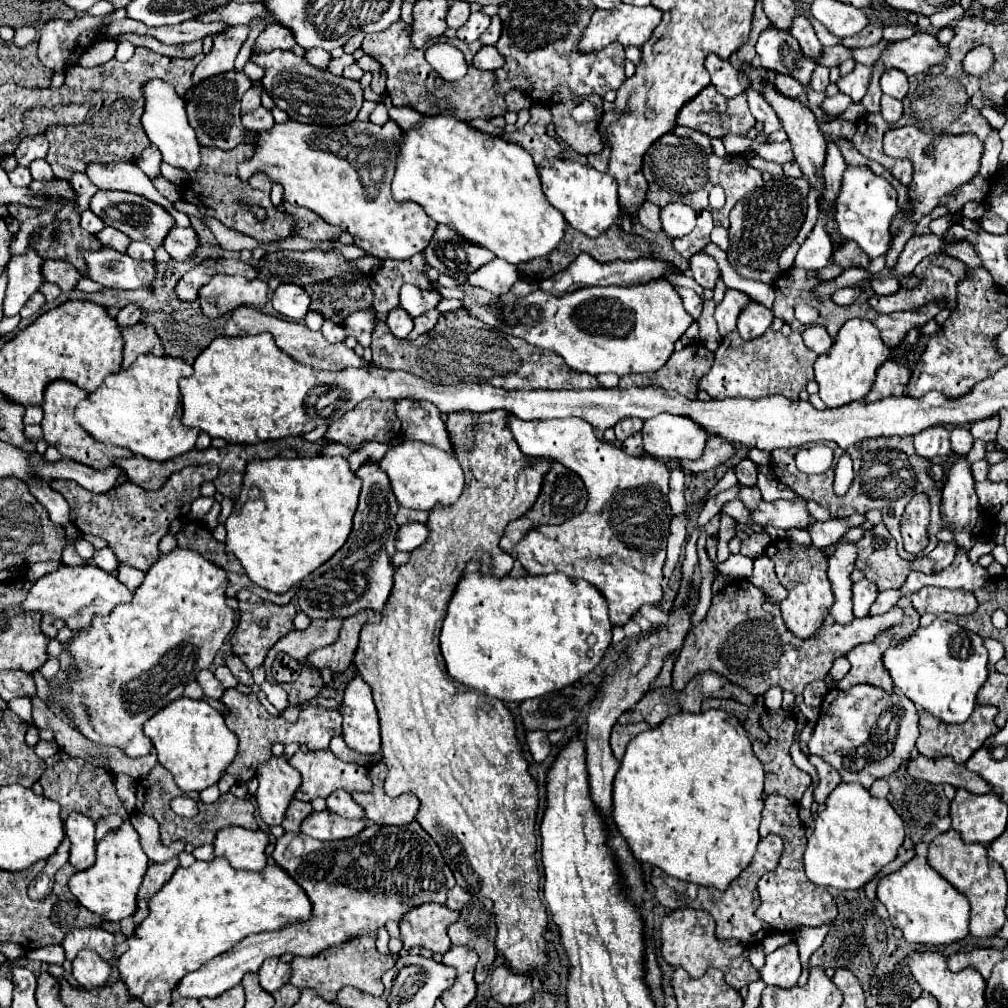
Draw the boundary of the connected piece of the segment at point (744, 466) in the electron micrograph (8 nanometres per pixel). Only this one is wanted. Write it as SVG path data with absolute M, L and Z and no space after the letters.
M744 458L742 462L738 462L738 464L736 464L734 472L736 472L736 478L738 478L738 482L740 482L740 484L746 484L746 486L750 486L750 484L756 484L758 466L756 466L752 460Z

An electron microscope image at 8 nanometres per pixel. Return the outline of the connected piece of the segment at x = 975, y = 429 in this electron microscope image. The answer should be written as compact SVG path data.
M996 416L996 418L982 418L980 422L972 422L970 424L970 434L972 434L972 438L996 440L998 426L1000 426L1000 416Z

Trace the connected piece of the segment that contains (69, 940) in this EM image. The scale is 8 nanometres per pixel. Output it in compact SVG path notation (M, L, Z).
M72 928L66 934L62 946L66 950L68 960L76 958L76 952L86 950L86 948L98 952L104 960L114 958L114 934L102 928Z

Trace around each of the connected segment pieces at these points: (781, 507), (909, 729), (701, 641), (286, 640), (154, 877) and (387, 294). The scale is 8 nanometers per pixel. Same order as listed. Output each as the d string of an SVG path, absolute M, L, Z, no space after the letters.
M760 500L760 504L754 510L750 510L750 520L760 526L788 530L794 526L806 528L814 518L810 516L804 500Z
M858 684L848 690L832 688L826 694L824 702L820 704L820 718L808 742L808 750L826 760L834 770L838 770L844 782L858 782L864 788L870 788L874 780L890 776L904 762L910 760L910 752L916 746L916 738L918 738L918 710L910 698L906 698L904 694L886 694L884 690L870 684Z
M732 580L730 586L712 598L712 606L704 622L686 634L684 646L676 654L672 688L682 690L696 674L712 670L746 688L754 696L764 694L774 684L780 684L792 694L802 694L806 684L822 680L828 674L836 658L846 656L862 642L872 642L880 630L888 630L900 622L904 622L904 610L896 606L882 616L856 618L848 626L822 626L812 638L800 640L782 622L778 604L766 602L762 590L752 582Z
M330 618L330 620L312 620L312 624L306 630L292 630L288 636L280 638L266 656L266 678L272 680L270 668L278 652L314 652L318 648L324 648L332 642L336 642L342 626L342 618Z
M168 860L164 864L152 864L144 876L144 882L140 886L140 892L138 892L138 910L134 914L134 922L136 926L148 916L148 902L150 898L172 878L174 870L178 868L178 860Z
M416 254L404 262L386 260L380 270L376 270L370 278L370 286L374 290L374 310L380 316L386 316L392 308L400 304L400 286L414 284L416 288L428 290L432 288L430 280L424 274L424 256Z

